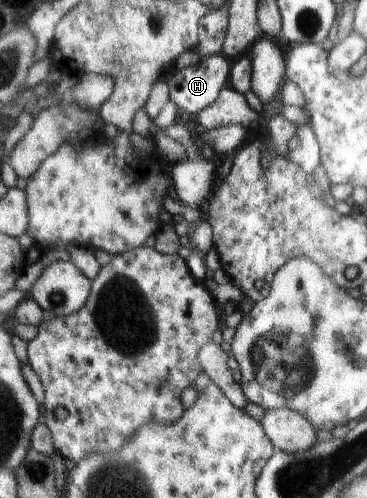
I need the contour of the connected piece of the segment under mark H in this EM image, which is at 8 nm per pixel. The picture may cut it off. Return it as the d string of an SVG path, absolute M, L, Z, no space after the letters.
M221 55L202 56L194 66L177 71L168 79L169 95L182 111L198 114L228 86L230 64Z

